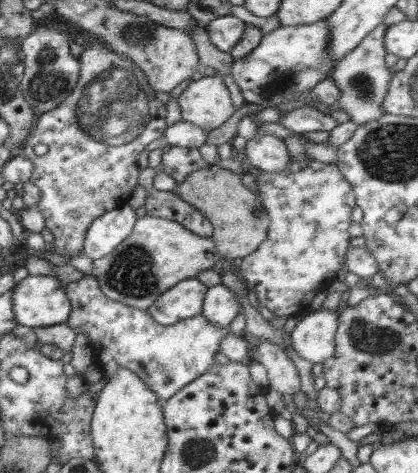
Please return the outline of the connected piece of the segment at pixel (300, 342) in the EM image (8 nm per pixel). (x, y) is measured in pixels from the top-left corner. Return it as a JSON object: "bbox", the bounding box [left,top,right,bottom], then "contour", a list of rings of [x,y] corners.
{"bbox":[291,309,338,363],"contour":[[[338,309],[317,310],[303,317],[291,332],[291,343],[301,358],[311,363],[323,363],[333,356]]]}

